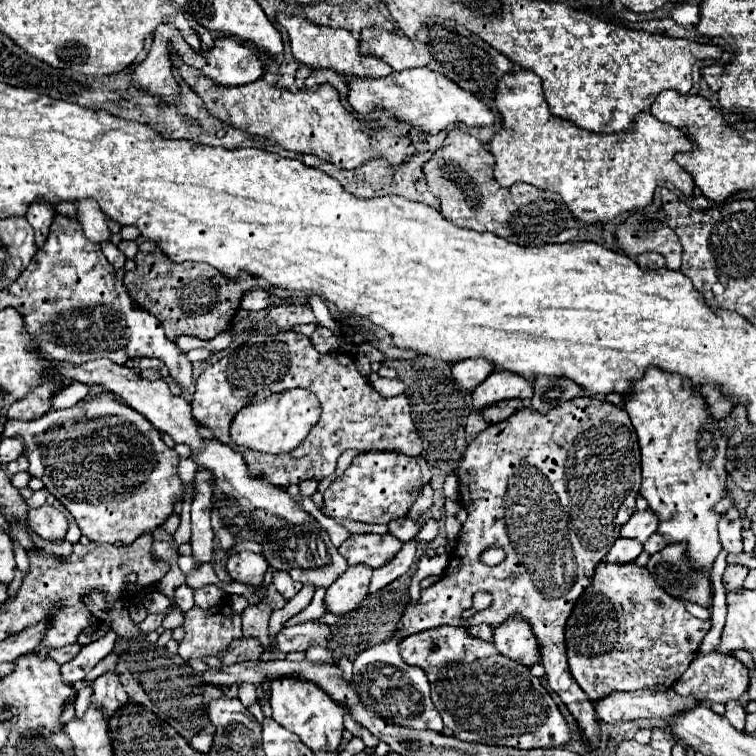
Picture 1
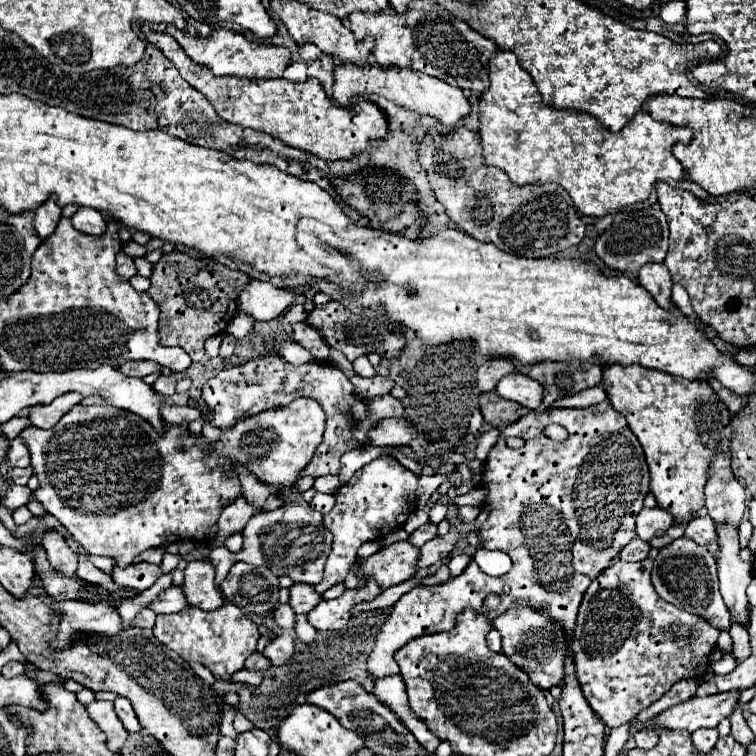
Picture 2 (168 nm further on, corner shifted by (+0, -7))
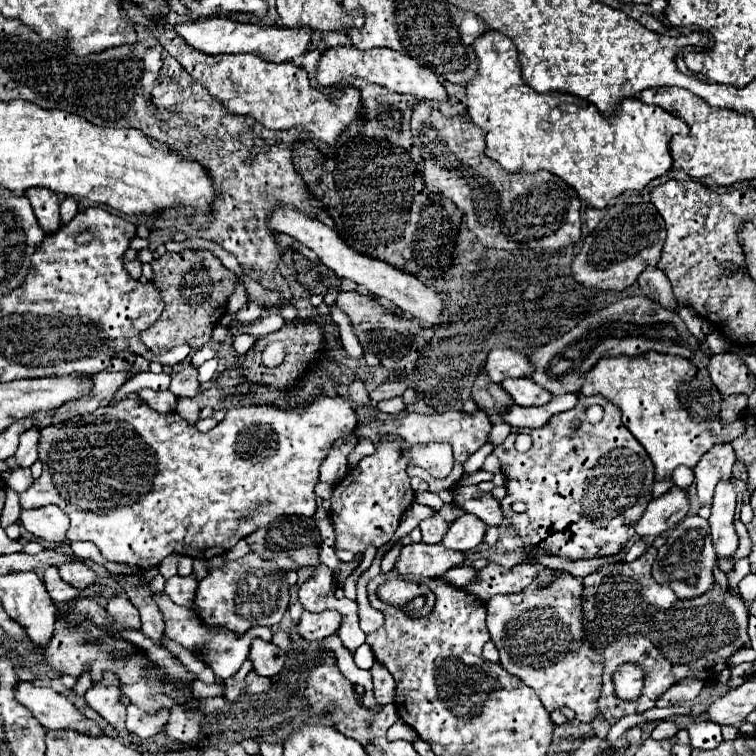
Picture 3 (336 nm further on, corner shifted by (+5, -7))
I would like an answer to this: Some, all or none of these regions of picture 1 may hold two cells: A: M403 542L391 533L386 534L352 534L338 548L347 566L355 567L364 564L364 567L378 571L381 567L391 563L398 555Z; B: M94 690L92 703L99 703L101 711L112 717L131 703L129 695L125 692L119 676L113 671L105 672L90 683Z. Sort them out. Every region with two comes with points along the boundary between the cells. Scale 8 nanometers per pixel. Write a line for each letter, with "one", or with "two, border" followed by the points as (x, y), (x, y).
A: one
B: one

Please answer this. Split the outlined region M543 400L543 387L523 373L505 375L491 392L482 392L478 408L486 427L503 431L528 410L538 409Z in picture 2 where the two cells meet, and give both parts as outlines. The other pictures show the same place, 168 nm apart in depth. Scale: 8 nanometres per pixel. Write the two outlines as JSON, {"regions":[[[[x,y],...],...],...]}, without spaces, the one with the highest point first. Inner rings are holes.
{"regions":[[[[523,373],[505,375],[495,386],[494,394],[502,399],[519,403],[526,410],[538,409],[543,400],[543,387],[535,379]]],[[[494,391],[481,393],[478,408],[486,427],[499,431],[515,423],[527,412],[526,408],[519,406],[519,403],[502,399],[499,395],[494,394]]]]}

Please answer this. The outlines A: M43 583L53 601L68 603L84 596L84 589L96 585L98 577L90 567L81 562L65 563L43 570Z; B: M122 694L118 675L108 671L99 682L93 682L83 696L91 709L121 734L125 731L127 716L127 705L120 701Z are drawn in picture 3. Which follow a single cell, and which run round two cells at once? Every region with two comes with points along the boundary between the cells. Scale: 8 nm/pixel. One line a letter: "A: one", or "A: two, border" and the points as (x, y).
A: two, border (57, 567), (59, 576), (65, 582), (83, 590)
B: one

